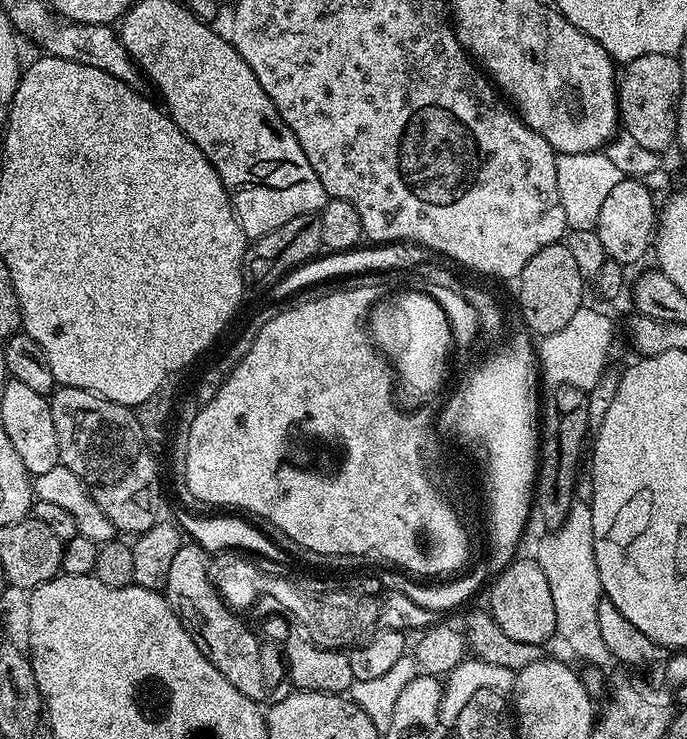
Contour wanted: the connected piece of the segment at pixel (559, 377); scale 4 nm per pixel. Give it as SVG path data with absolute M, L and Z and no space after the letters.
M581 306L578 314L562 326L562 330L554 330L554 334L539 337L538 340L538 372L548 386L557 388L558 386L578 386L578 390L589 393L594 386L598 386L600 377L604 375L609 367L608 355L612 352L612 320L604 312L599 312L596 308Z

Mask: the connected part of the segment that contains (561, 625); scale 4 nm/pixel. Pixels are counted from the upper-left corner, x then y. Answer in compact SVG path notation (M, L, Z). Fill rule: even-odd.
M582 500L573 501L570 514L560 528L547 533L538 544L534 559L550 584L554 599L556 630L585 663L604 666L610 657L598 625L598 602L603 597L601 579L594 561L593 512L591 505Z

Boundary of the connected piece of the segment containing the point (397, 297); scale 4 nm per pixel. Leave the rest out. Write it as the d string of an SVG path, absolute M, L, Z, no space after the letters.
M408 288L389 295L388 300L384 298L377 301L375 307L369 312L369 335L377 349L389 359L403 403L420 402L439 388L439 383L444 378L448 352L452 350L453 345L451 327L444 310L427 291L420 292L414 289Z

